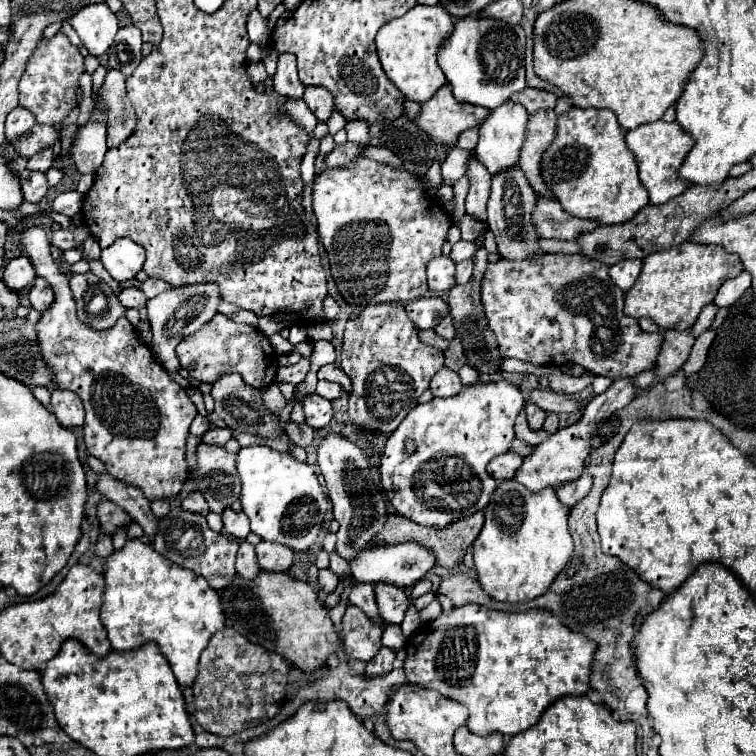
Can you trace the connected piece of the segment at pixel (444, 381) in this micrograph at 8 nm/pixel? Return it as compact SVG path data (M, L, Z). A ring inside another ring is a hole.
M442 368L430 382L430 390L434 396L454 396L462 390L462 382L460 382L460 376L458 372L454 370L448 370L448 368Z

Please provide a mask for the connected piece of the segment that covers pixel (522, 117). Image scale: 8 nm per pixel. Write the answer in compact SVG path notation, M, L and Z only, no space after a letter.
M510 100L500 108L494 108L490 116L480 124L480 140L476 146L476 156L492 176L518 166L518 152L522 150L522 140L526 140L526 124L528 124L526 108Z

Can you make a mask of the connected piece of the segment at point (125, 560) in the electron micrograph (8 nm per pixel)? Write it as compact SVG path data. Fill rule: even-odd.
M128 540L122 550L116 550L106 560L104 580L106 580L106 592L104 592L104 604L102 604L100 616L108 630L108 640L112 648L116 652L128 652L128 650L136 650L136 648L142 648L144 644L154 642L158 650L166 656L166 660L170 662L170 668L174 670L178 684L182 688L192 686L198 676L200 654L208 646L210 636L226 628L226 616L222 612L218 592L212 590L202 576L186 568L180 568L172 564L170 560L166 560L164 556L160 556L158 552L154 552L154 548L146 544L144 540Z

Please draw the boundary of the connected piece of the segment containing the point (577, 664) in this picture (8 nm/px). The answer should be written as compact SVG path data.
M466 604L462 608L454 608L450 614L440 614L440 618L436 618L434 622L426 622L418 634L412 636L410 644L412 648L406 648L406 662L404 662L404 672L406 672L406 678L410 684L416 684L416 686L422 686L422 688L428 688L428 690L436 690L436 692L442 692L442 696L450 698L450 700L456 700L456 702L462 702L464 706L470 708L470 718L468 718L468 730L474 732L474 734L482 734L486 736L488 732L498 732L498 734L504 734L504 736L516 736L516 732L524 732L526 728L534 726L542 712L552 704L556 702L558 698L564 698L564 696L580 696L580 694L586 694L590 690L590 674L592 674L592 660L594 660L594 652L598 648L598 644L594 644L594 640L588 640L584 634L578 634L578 632L572 632L568 630L556 616L552 616L548 610L528 610L528 612L496 612L496 610L490 610L490 608L484 608L484 606L478 606L478 604Z

